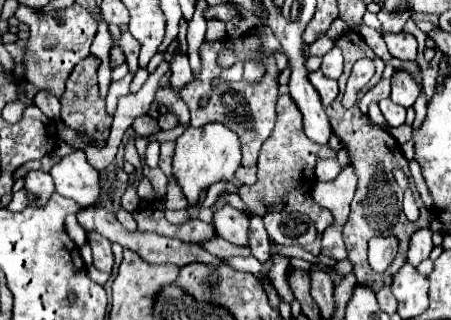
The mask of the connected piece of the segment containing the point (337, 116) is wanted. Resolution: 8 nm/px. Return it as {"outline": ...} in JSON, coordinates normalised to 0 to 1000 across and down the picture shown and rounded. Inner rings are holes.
{"outline":[[[772,91],[745,134],[754,141],[758,172],[763,172],[763,234],[749,247],[754,291],[741,309],[741,322],[723,334],[723,359],[732,372],[732,391],[736,391],[741,416],[758,434],[763,459],[772,466],[776,509],[789,522],[789,541],[794,541],[794,591],[789,591],[785,628],[780,628],[780,659],[776,659],[772,697],[763,703],[758,734],[763,734],[763,759],[772,772],[772,809],[785,822],[785,859],[789,859],[794,884],[812,891],[829,916],[838,916],[851,891],[869,884],[874,853],[900,822],[905,747],[922,716],[949,703],[949,672],[931,672],[927,691],[905,691],[900,672],[891,666],[891,591],[874,572],[869,528],[887,522],[896,534],[909,534],[909,522],[905,522],[905,497],[878,497],[878,491],[887,491],[887,472],[882,472],[882,447],[874,441],[874,428],[860,409],[820,391],[812,378],[812,366],[803,366],[794,353],[794,341],[763,341],[758,322],[754,322],[758,297],[763,297],[767,247],[776,241],[776,222],[780,222],[780,209],[785,209],[785,197],[794,184],[803,184],[803,178],[825,184],[834,197],[834,228],[851,222],[851,191],[825,166],[825,153],[807,134],[807,122],[798,116],[794,97]],[[834,734],[856,734],[856,741],[869,734],[869,741],[882,747],[882,797],[851,853],[829,853],[820,841],[820,828],[816,828],[816,753],[825,741],[834,741]]]}

